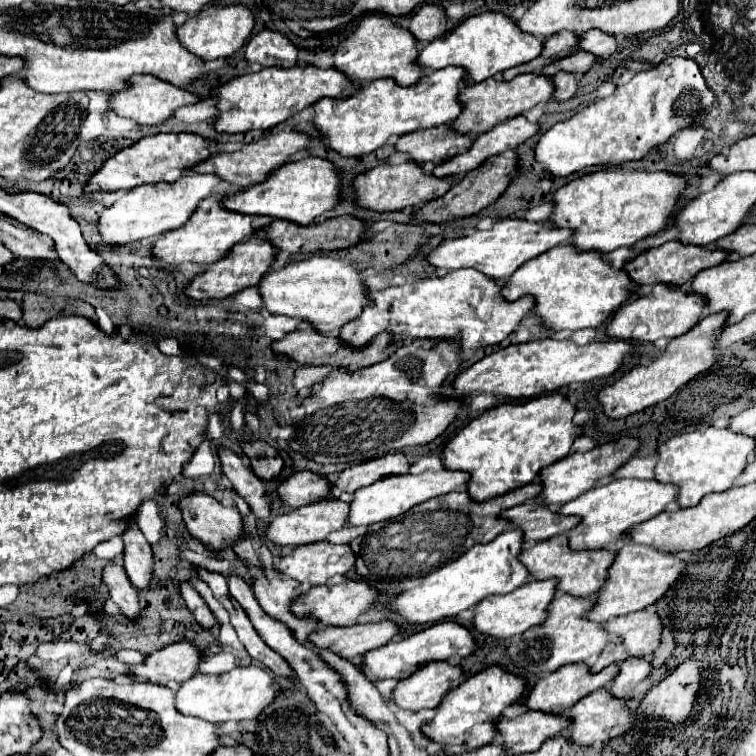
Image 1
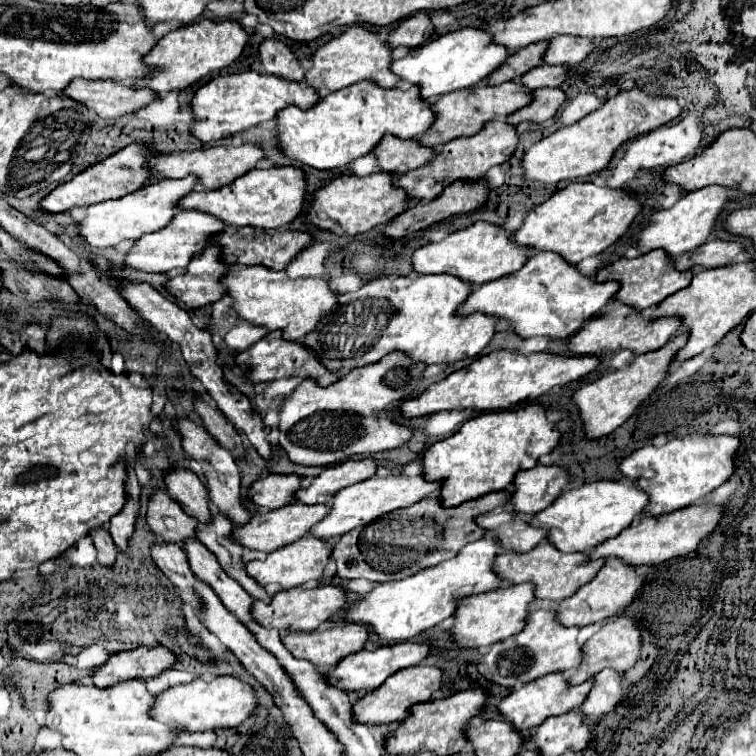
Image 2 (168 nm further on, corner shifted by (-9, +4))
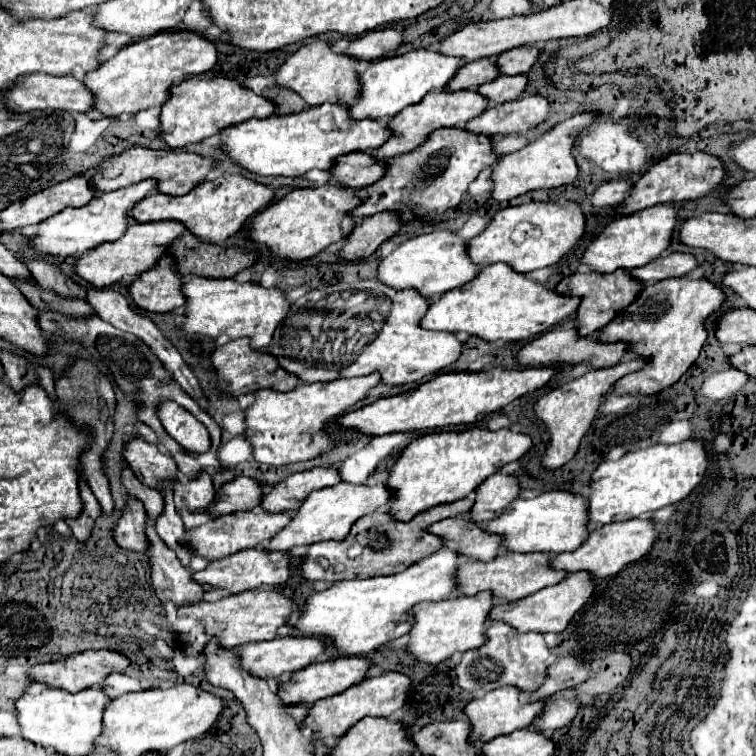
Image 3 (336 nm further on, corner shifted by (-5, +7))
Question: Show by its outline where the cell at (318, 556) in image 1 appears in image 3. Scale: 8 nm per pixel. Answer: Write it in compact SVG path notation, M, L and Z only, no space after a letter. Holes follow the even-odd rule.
M255 546L251 550L243 550L239 554L213 560L209 566L201 572L195 572L193 580L197 584L211 584L213 588L225 588L231 592L245 592L245 590L255 590L255 588L271 588L277 584L283 584L291 578L291 554L285 552L279 560L271 560L271 552L265 546Z

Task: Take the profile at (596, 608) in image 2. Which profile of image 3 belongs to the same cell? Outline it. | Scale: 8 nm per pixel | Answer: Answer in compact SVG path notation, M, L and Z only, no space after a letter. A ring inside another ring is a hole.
M581 570L567 576L567 580L561 580L561 584L543 588L527 598L521 598L515 602L499 602L491 612L493 614L491 620L495 618L503 620L521 632L563 632L569 628L575 614L579 614L589 604L595 592L597 592L597 580L593 580L589 572Z

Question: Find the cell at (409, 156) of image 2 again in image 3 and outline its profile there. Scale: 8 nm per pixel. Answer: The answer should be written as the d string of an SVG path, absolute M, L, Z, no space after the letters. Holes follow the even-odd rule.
M351 152L337 160L333 178L349 188L365 188L385 174L385 162L377 160L371 152Z

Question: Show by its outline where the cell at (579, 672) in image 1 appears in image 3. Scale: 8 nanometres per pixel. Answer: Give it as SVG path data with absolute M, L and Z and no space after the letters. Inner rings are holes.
M503 686L499 690L487 692L483 698L475 698L465 706L465 716L473 724L471 740L473 742L489 742L501 734L511 734L515 730L527 728L535 720L535 716L539 716L543 712L545 706L547 706L547 700L527 702L527 692L513 688L513 686Z

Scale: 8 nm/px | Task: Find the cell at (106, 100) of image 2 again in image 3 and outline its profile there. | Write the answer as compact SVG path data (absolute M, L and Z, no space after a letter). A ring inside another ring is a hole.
M23 76L19 84L5 94L7 108L13 112L31 112L31 110L67 110L67 112L89 112L95 108L95 96L89 88L83 86L81 80L73 76Z

